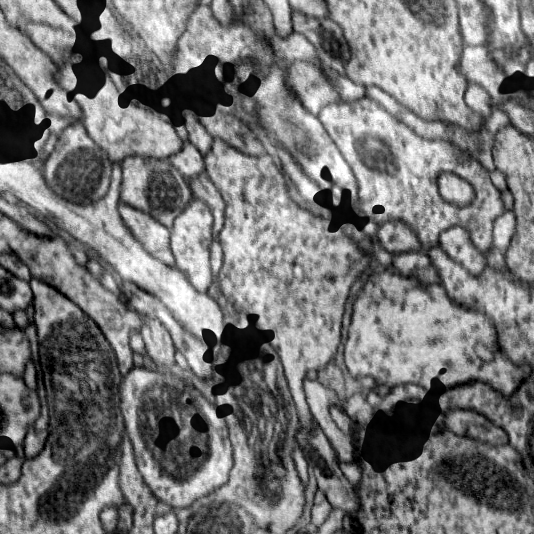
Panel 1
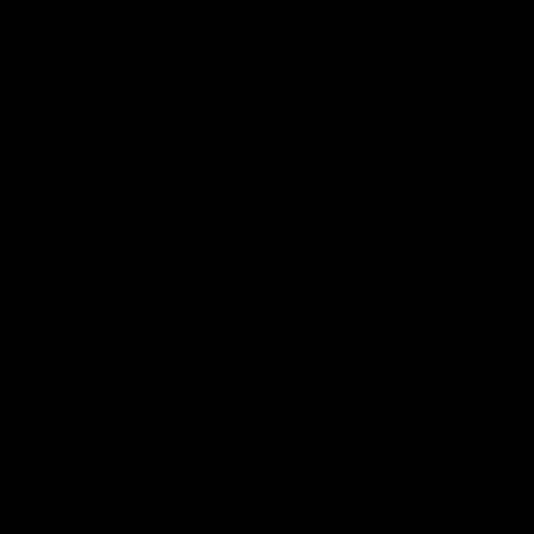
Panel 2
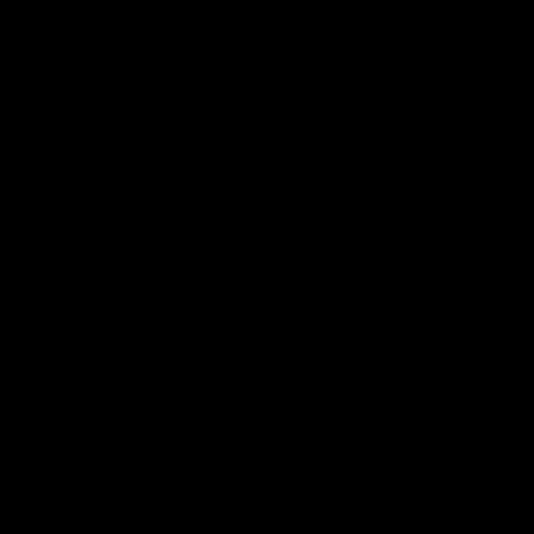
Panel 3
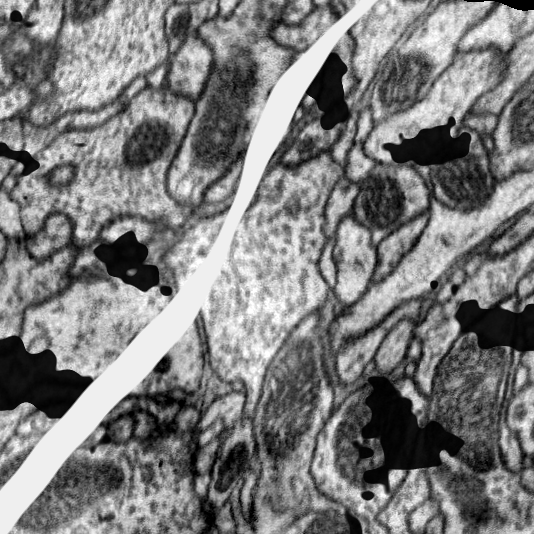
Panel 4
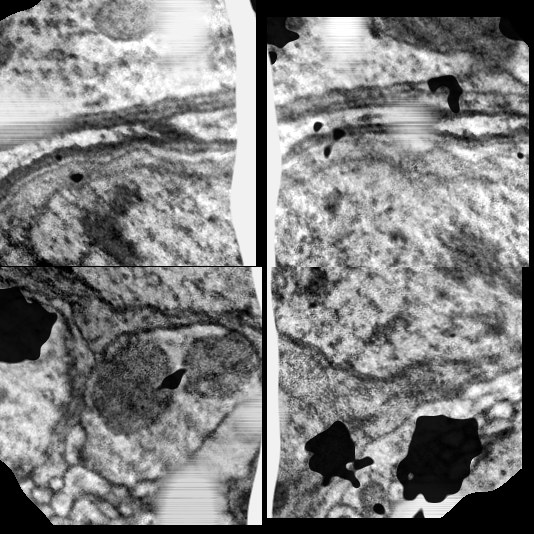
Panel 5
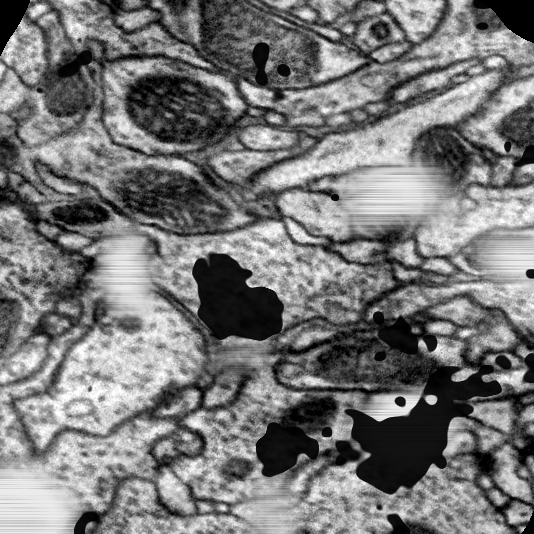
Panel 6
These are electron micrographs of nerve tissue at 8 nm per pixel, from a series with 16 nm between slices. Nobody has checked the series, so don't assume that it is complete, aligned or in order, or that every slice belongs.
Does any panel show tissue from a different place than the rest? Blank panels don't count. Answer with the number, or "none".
5

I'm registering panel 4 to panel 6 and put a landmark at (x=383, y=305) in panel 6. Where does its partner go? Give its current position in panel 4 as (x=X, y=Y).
(x=303, y=154)

